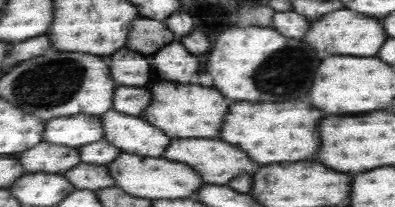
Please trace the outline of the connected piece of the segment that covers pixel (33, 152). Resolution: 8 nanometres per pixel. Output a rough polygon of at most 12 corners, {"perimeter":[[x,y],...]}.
{"perimeter":[[37,144],[21,154],[29,172],[59,174],[79,164],[79,148]]}

